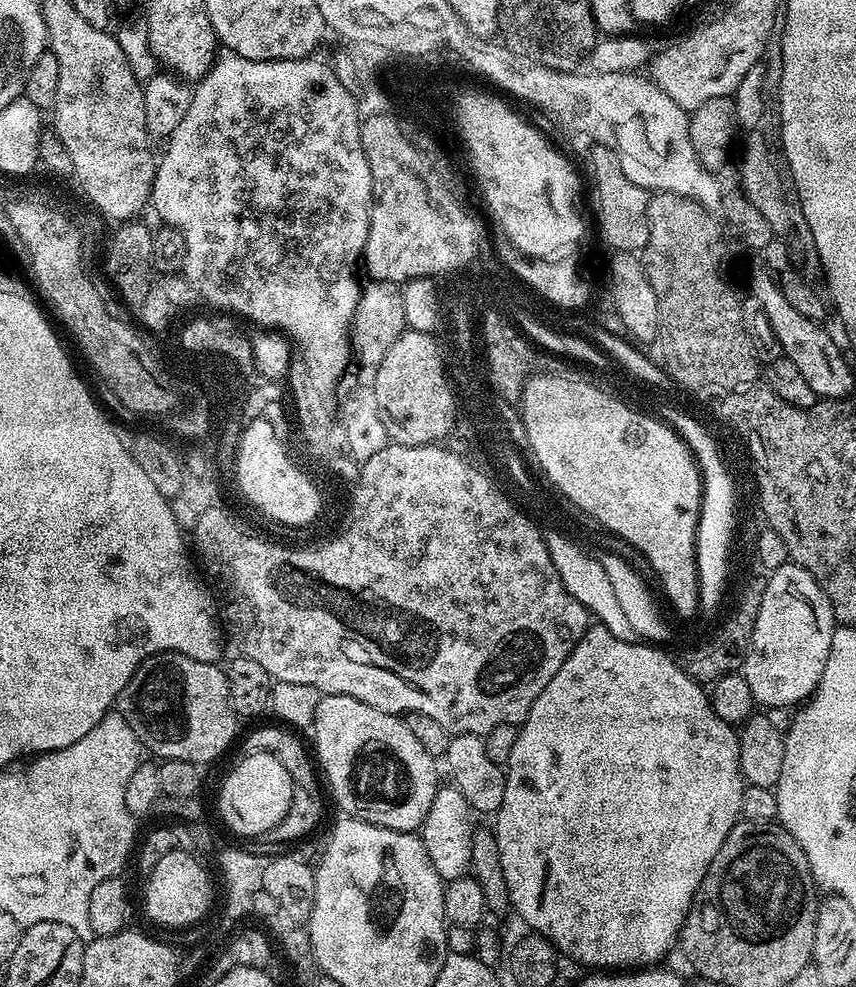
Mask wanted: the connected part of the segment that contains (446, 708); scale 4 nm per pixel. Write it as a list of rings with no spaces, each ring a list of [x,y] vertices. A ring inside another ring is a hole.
[[[428,446],[428,498],[424,496],[414,496],[414,492],[418,492],[416,488],[408,488],[400,484],[400,474],[390,474],[390,470],[380,470],[380,468],[367,468],[365,464],[361,463],[358,468],[360,477],[354,480],[356,493],[354,497],[356,501],[353,509],[350,510],[349,524],[345,526],[344,535],[340,536],[335,542],[327,543],[326,546],[315,548],[313,551],[302,552],[289,552],[283,548],[272,548],[267,544],[257,543],[257,540],[246,538],[236,531],[236,528],[229,524],[229,521],[221,515],[220,511],[204,512],[203,519],[200,519],[200,528],[196,530],[196,536],[200,536],[200,552],[204,552],[204,560],[208,560],[208,568],[212,568],[212,572],[216,572],[216,580],[220,580],[220,588],[224,588],[224,600],[228,600],[228,620],[232,620],[232,632],[236,632],[236,636],[240,636],[240,644],[244,644],[244,651],[240,655],[246,658],[254,658],[254,662],[258,662],[258,666],[262,666],[262,670],[266,670],[266,674],[272,676],[273,681],[281,680],[282,682],[302,682],[302,686],[314,686],[324,696],[349,696],[358,702],[367,702],[370,700],[370,692],[368,692],[368,680],[364,678],[364,674],[356,676],[356,668],[352,666],[352,670],[344,670],[342,668],[342,660],[338,658],[338,666],[336,666],[336,646],[330,646],[330,632],[332,630],[324,630],[324,622],[338,622],[342,628],[346,628],[350,632],[350,636],[340,638],[340,642],[344,646],[350,646],[350,656],[354,658],[354,662],[358,664],[366,664],[366,666],[374,666],[380,670],[386,670],[384,664],[388,666],[388,670],[396,670],[396,674],[400,674],[400,678],[410,680],[410,688],[424,692],[428,696],[422,696],[428,702],[428,712],[426,718],[434,718],[434,722],[438,722],[438,726],[442,726],[450,734],[459,734],[461,732],[472,732],[475,736],[484,736],[491,728],[499,724],[515,724],[519,725],[523,720],[528,717],[530,706],[538,698],[538,694],[542,694],[542,690],[546,686],[546,682],[550,682],[550,678],[558,672],[558,666],[562,666],[562,662],[566,660],[570,654],[570,650],[574,648],[579,642],[582,634],[590,626],[590,617],[586,609],[582,606],[582,602],[578,602],[578,598],[574,598],[574,594],[570,594],[570,590],[566,590],[566,586],[562,586],[562,578],[558,578],[558,570],[554,570],[554,562],[550,558],[550,550],[543,540],[542,532],[534,532],[533,528],[529,527],[526,520],[522,520],[517,516],[516,512],[512,511],[509,507],[511,501],[504,492],[500,493],[490,481],[487,480],[487,475],[478,470],[472,471],[472,468],[466,468],[465,464],[461,464],[460,460],[456,457],[449,456],[446,451],[438,450],[437,447]],[[372,604],[372,612],[364,612],[364,608],[370,607]]]

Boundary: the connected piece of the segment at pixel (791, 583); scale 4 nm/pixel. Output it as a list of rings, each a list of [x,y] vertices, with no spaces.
[[[785,562],[771,569],[769,576],[772,577],[764,580],[762,602],[754,618],[752,635],[748,638],[748,651],[745,652],[742,661],[742,674],[746,678],[746,686],[750,686],[750,694],[757,705],[784,708],[787,704],[799,705],[816,691],[816,683],[826,666],[826,658],[830,654],[830,642],[837,630],[838,621],[826,594],[802,566]]]

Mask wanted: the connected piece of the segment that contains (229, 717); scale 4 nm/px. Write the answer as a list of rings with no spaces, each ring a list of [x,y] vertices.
[[[159,652],[156,656],[148,656],[145,658],[145,660],[134,670],[130,682],[126,682],[126,686],[122,690],[122,694],[118,701],[118,711],[122,718],[126,718],[130,730],[134,730],[134,734],[138,734],[141,745],[143,745],[147,751],[149,748],[154,755],[160,756],[159,759],[161,761],[182,759],[188,763],[203,766],[203,764],[210,763],[211,760],[218,759],[219,756],[231,746],[232,739],[236,736],[236,723],[238,723],[238,717],[236,713],[232,711],[232,703],[228,697],[228,677],[225,669],[221,667],[219,663],[207,664],[206,662],[198,662],[197,660],[191,660],[185,656],[180,656],[177,652]]]

